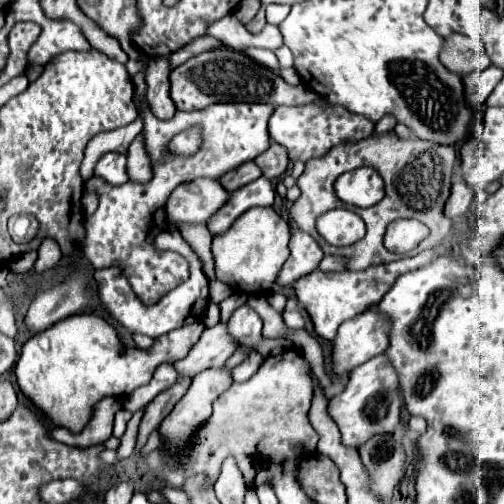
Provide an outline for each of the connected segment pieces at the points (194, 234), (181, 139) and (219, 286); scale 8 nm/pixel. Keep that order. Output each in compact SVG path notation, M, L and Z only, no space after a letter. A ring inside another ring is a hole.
M183 225L181 227L181 235L187 239L187 243L197 249L195 253L205 261L205 275L207 277L215 277L213 275L213 257L211 257L211 233L207 227L203 225Z
M189 129L185 133L179 133L171 139L169 143L169 149L173 153L179 153L179 155L189 155L189 153L195 153L201 145L201 137L199 137L199 129Z
M209 281L209 297L213 303L221 303L231 295L231 289L221 281Z

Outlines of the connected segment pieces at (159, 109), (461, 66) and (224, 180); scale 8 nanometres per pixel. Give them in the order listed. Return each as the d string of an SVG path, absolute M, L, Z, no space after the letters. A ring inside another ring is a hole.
M169 57L151 59L149 75L147 75L147 101L159 119L171 119L177 111L169 95L169 87L171 87L169 75L171 75Z
M459 33L445 37L441 61L445 67L453 69L455 73L461 73L461 77L465 77L465 73L481 71L491 63L487 53L483 51L481 41L475 41L467 35L459 35Z
M247 161L247 163L239 165L237 169L225 173L225 177L221 177L219 183L231 193L231 191L235 191L235 189L259 179L259 177L261 177L261 169L253 161Z

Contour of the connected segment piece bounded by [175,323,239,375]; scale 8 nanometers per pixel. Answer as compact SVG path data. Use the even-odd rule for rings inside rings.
M225 323L209 327L191 347L189 355L175 363L175 369L185 375L197 375L203 369L223 365L239 347L239 341L229 333Z

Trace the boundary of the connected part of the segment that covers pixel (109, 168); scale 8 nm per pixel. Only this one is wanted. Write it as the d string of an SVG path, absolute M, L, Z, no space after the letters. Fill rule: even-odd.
M105 153L99 159L99 163L95 165L95 175L103 177L111 185L121 185L121 183L125 183L129 179L125 165L127 165L127 155Z

